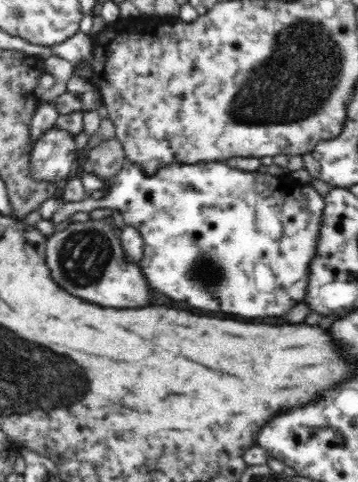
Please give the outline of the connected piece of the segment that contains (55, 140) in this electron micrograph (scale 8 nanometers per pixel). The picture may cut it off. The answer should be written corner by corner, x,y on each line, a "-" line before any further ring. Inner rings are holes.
52,127
33,144
31,176
36,181
63,183
78,156
74,135

